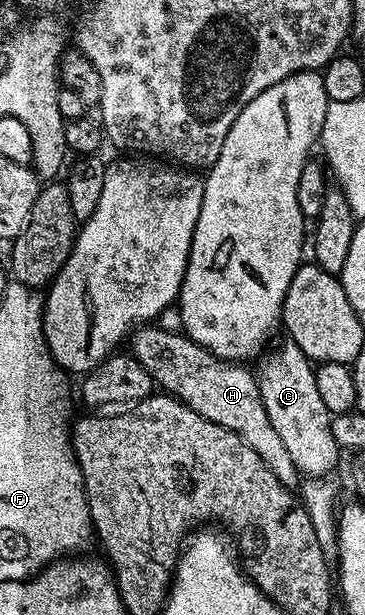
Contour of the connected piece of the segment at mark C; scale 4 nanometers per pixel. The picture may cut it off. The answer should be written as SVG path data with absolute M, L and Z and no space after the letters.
M281 340L277 348L269 347L258 360L260 370L255 377L261 391L262 405L299 475L304 478L331 477L342 455L340 443L334 438L332 429L334 417L326 410L318 394L313 361L293 340Z

